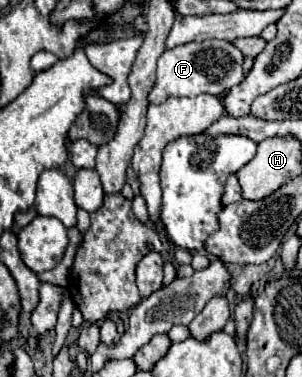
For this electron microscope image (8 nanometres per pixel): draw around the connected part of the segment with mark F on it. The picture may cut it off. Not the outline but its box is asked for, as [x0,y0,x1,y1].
[149,39,245,103]

